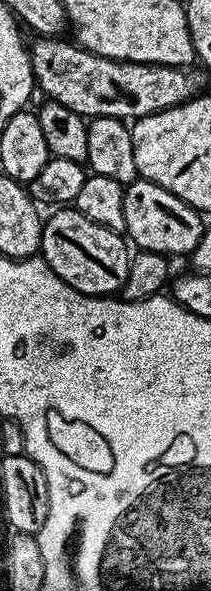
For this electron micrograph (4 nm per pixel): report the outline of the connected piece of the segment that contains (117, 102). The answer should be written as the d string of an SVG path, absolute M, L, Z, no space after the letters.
M39 37L35 39L34 44L30 44L33 78L38 90L40 92L42 90L48 100L64 105L73 113L79 113L86 119L107 116L112 119L135 121L143 116L177 107L194 98L193 79L188 75L190 72L184 67L159 66L156 63L123 62L118 59L105 58L64 39L63 37Z

